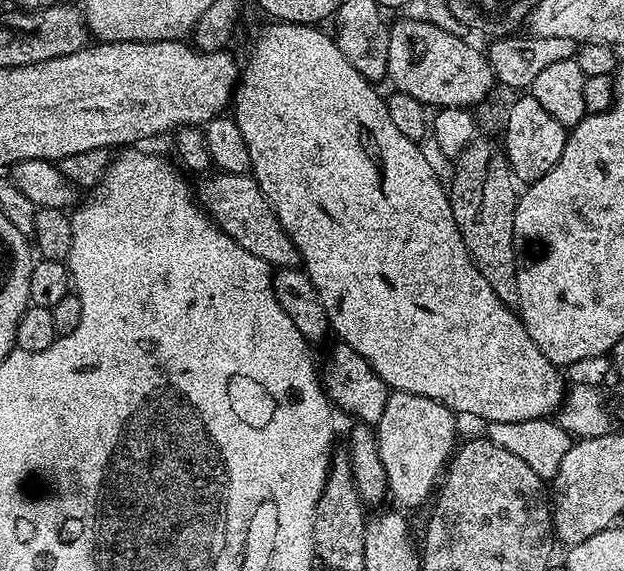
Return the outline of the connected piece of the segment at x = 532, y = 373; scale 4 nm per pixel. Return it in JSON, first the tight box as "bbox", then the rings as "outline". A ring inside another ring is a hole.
{"bbox":[234,22,566,422],"outline":[[[268,22],[264,32],[257,34],[248,61],[245,64],[243,61],[234,93],[234,119],[242,130],[242,138],[246,138],[246,150],[250,150],[251,175],[276,211],[278,222],[300,251],[302,267],[314,282],[314,290],[318,290],[322,306],[328,311],[328,327],[334,330],[334,336],[336,332],[335,339],[354,346],[354,350],[358,350],[358,354],[362,354],[362,358],[374,366],[389,389],[434,398],[436,402],[451,408],[453,413],[465,412],[468,416],[477,416],[482,422],[526,422],[528,419],[551,417],[559,411],[566,391],[566,380],[561,369],[546,354],[542,354],[521,321],[514,318],[513,309],[507,308],[502,298],[498,298],[487,282],[480,278],[478,266],[472,264],[472,256],[464,248],[462,234],[456,231],[447,191],[441,188],[440,192],[440,180],[432,176],[431,162],[424,160],[422,153],[416,152],[417,145],[392,128],[385,97],[376,96],[372,89],[375,87],[370,86],[369,81],[361,80],[359,74],[344,63],[342,50],[336,48],[336,41],[330,38],[329,33],[327,36],[324,32],[316,31],[320,30],[314,30],[310,24]]]}

